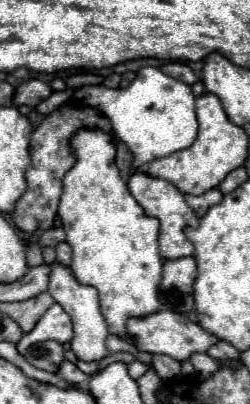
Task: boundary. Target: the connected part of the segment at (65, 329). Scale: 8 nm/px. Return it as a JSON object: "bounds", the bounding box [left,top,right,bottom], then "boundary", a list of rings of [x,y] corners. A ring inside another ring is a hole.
{"bounds":[16,304,74,354],"boundary":[[[52,304],[46,310],[46,314],[38,320],[38,324],[30,332],[26,332],[16,346],[18,346],[18,352],[24,354],[30,344],[44,342],[44,340],[56,340],[56,342],[64,344],[64,342],[70,342],[72,336],[74,336],[74,332],[72,332],[70,316],[64,312],[64,308],[60,304]]]}

